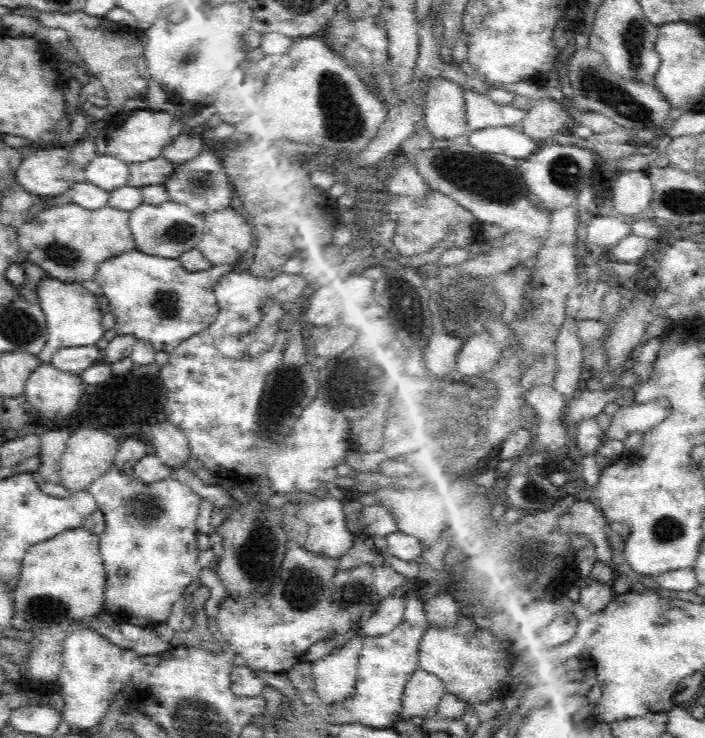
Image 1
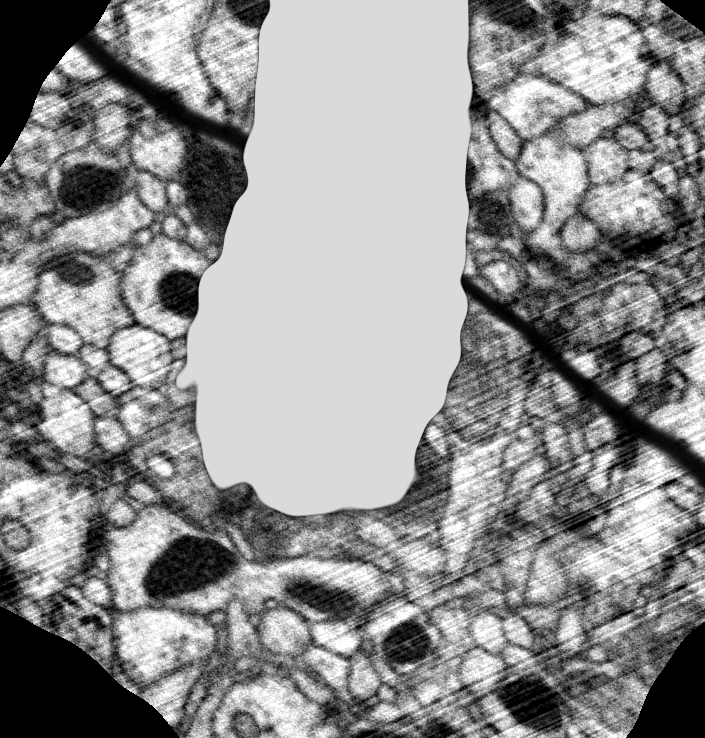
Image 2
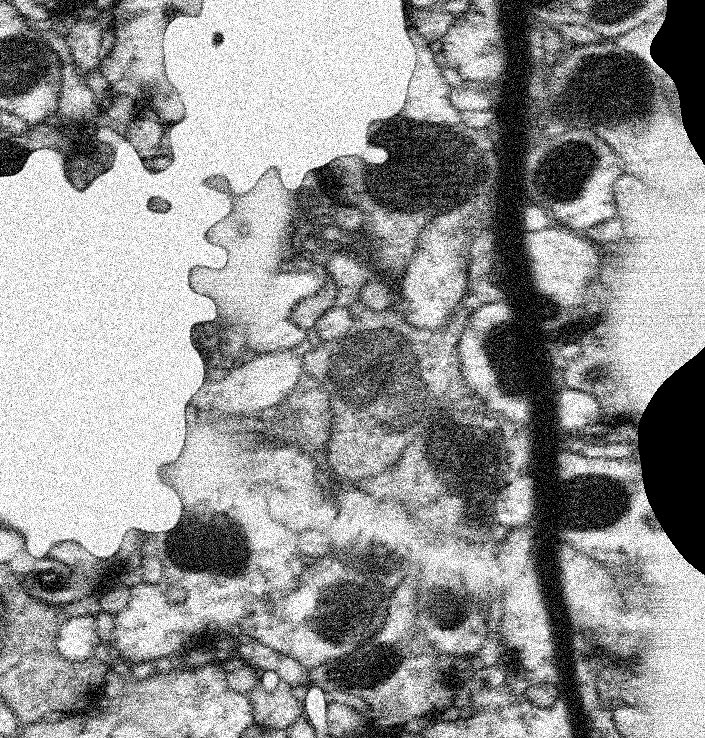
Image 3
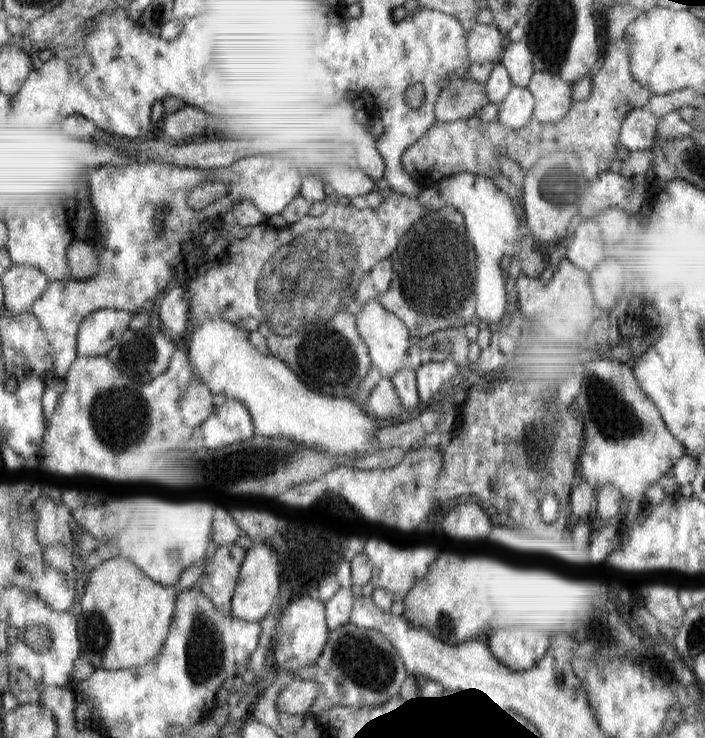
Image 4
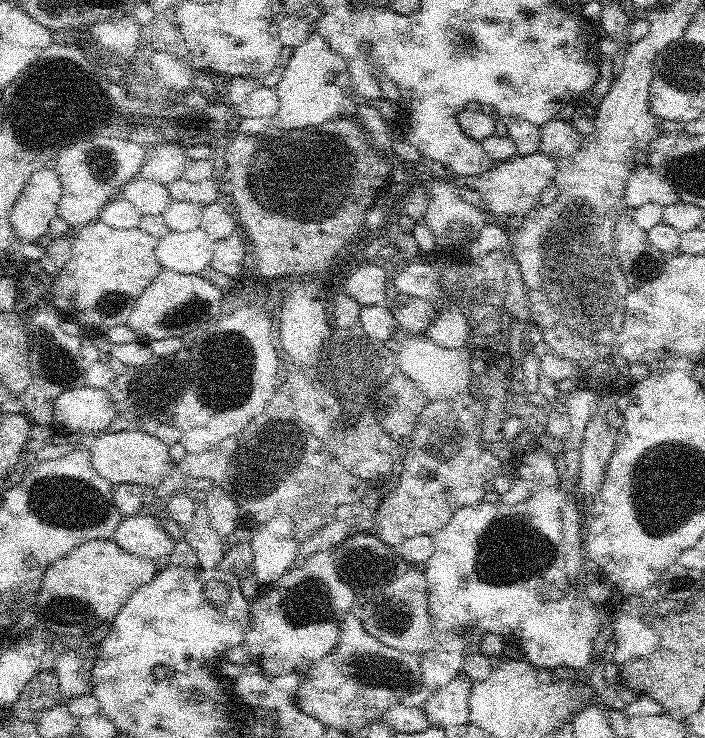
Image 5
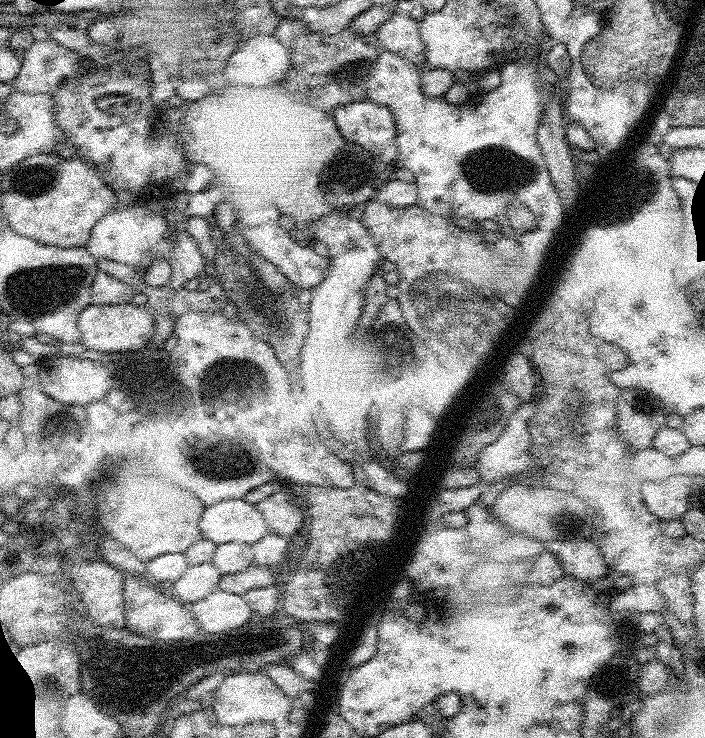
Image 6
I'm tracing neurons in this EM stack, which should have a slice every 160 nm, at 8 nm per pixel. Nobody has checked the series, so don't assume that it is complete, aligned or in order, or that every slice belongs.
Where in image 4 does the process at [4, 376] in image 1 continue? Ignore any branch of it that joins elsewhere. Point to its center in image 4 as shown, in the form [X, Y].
[296, 699]

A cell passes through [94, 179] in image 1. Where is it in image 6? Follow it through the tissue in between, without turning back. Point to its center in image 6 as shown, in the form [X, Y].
[198, 580]

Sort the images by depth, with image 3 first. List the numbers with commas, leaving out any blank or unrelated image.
3, 5, 6, 4, 2, 1

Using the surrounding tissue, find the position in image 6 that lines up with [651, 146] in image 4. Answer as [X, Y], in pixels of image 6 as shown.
[632, 606]

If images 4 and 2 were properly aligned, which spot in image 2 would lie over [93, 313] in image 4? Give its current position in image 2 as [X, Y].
[547, 210]

